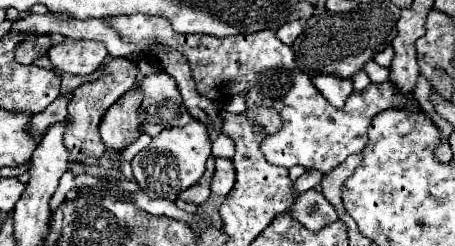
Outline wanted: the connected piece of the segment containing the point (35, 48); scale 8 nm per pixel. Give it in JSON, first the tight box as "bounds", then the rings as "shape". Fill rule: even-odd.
{"bounds":[16,35,52,65],"shape":[[[40,35],[40,43],[18,43],[16,45],[16,61],[30,65],[36,59],[44,57],[46,51],[50,49],[50,45],[52,45],[52,41],[48,35]]]}

